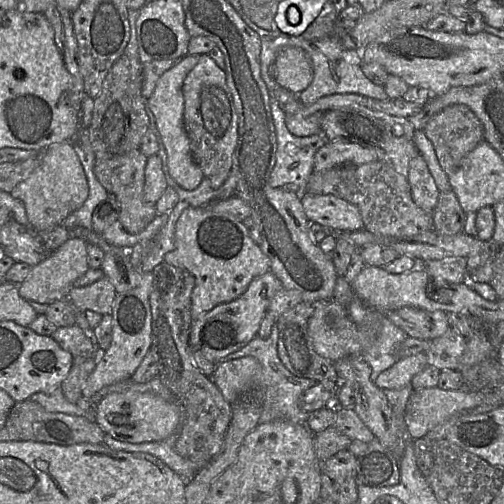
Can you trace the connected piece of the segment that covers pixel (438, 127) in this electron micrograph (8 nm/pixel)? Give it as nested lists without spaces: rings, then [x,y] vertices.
[[[462,104],[451,105],[440,110],[430,116],[420,127],[432,142],[438,162],[447,174],[453,173],[468,153],[483,140],[483,127],[480,120]]]

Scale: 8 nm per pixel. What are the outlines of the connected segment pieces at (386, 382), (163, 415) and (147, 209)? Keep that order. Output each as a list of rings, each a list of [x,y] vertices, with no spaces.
[[[424,352],[404,357],[381,372],[375,380],[375,385],[389,390],[411,387],[413,377],[427,365],[429,365],[428,358]]]
[[[122,391],[105,396],[98,403],[96,423],[105,434],[116,440],[129,443],[162,441],[168,438],[180,422],[180,407],[150,392]]]
[[[140,149],[109,159],[96,158],[94,162],[95,176],[108,193],[116,196],[120,205],[118,222],[130,234],[142,232],[158,214],[156,205],[150,205],[143,199],[146,163],[147,157]]]

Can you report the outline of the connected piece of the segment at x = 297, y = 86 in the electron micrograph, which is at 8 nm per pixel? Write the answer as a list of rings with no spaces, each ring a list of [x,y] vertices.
[[[283,47],[276,53],[269,74],[280,87],[297,94],[312,81],[313,68],[302,49]]]

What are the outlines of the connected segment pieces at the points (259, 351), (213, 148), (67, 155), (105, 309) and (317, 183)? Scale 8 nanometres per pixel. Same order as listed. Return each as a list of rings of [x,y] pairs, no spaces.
[[[274,324],[271,335],[267,339],[261,339],[258,336],[255,336],[246,346],[223,358],[222,363],[216,365],[215,372],[210,378],[219,388],[225,400],[229,403],[234,402],[240,395],[246,392],[258,392],[262,401],[262,413],[259,418],[259,423],[283,419],[304,423],[305,427],[310,430],[306,422],[311,412],[303,411],[299,408],[298,396],[303,390],[310,388],[316,381],[310,378],[297,377],[282,364],[277,352],[277,341],[278,330]]]
[[[201,55],[196,66],[187,74],[182,90],[184,127],[190,140],[192,158],[210,181],[212,189],[218,190],[231,173],[238,143],[238,117],[226,83],[226,74],[209,55]]]
[[[61,142],[48,147],[40,165],[11,194],[23,202],[28,224],[35,231],[62,225],[70,214],[85,203],[89,195],[88,182],[73,143]]]
[[[106,276],[88,286],[72,287],[68,293],[68,301],[75,309],[83,312],[91,310],[101,315],[112,314],[112,308],[116,297],[117,292],[115,287]]]
[[[383,161],[366,164],[347,164],[322,172],[313,172],[304,192],[315,195],[334,195],[357,206],[364,227],[382,238],[404,238],[433,229],[433,215],[416,205],[408,178]]]

